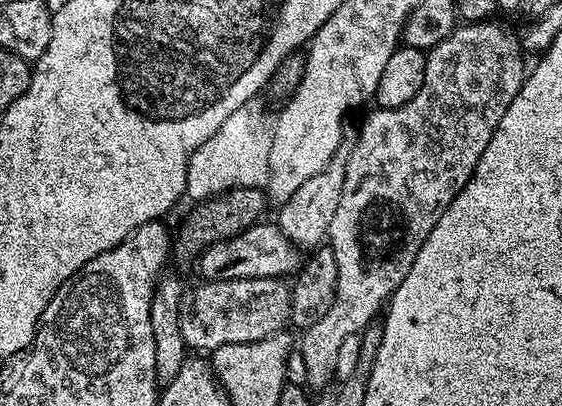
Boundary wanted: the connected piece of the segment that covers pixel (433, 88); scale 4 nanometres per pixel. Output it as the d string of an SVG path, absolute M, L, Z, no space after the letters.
M497 21L458 25L439 45L429 48L423 89L407 105L373 109L362 121L361 136L354 141L349 159L344 160L343 197L339 197L339 209L331 217L327 236L328 246L335 253L335 265L339 265L335 301L331 301L331 309L315 325L304 328L302 335L305 336L299 344L303 362L307 364L310 388L325 389L329 382L334 382L339 345L343 345L346 337L360 335L374 322L403 277L411 273L411 265L415 265L427 233L435 229L435 221L443 217L447 205L467 185L483 149L487 149L487 141L491 141L503 113L507 113L507 105L515 101L515 93L519 93L527 74L524 57L520 38L500 27Z

